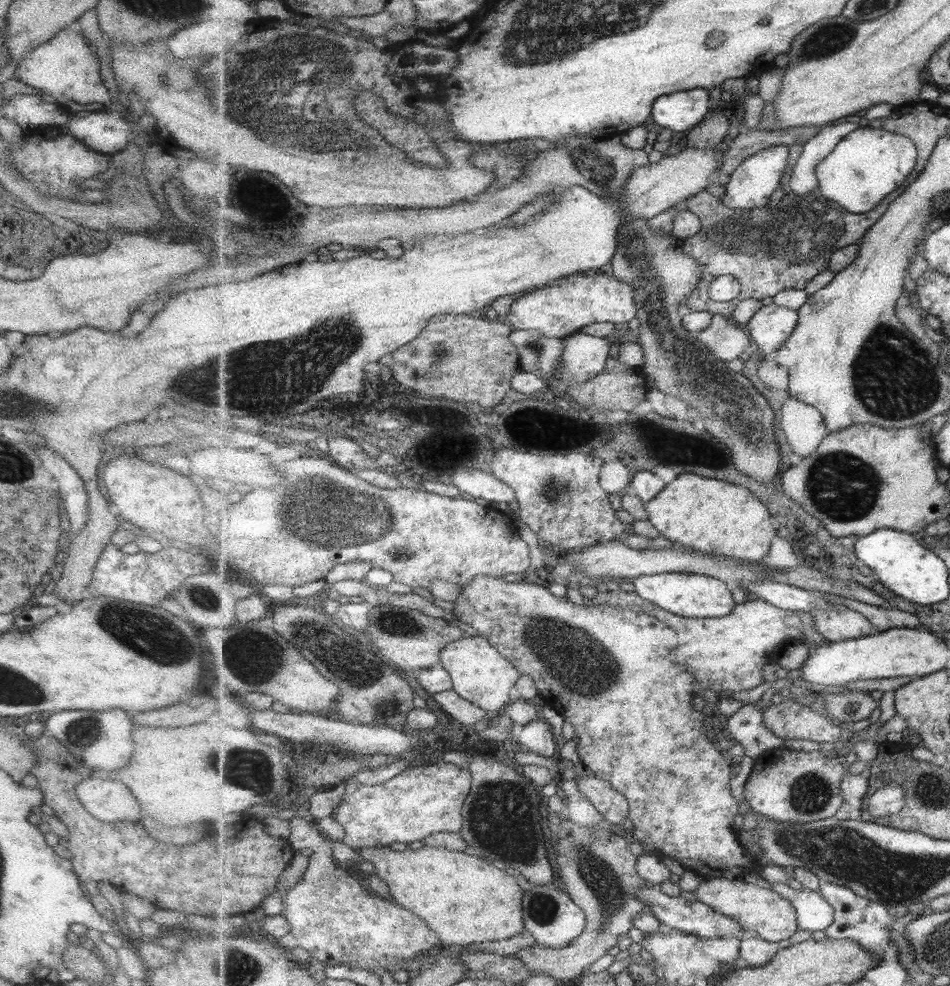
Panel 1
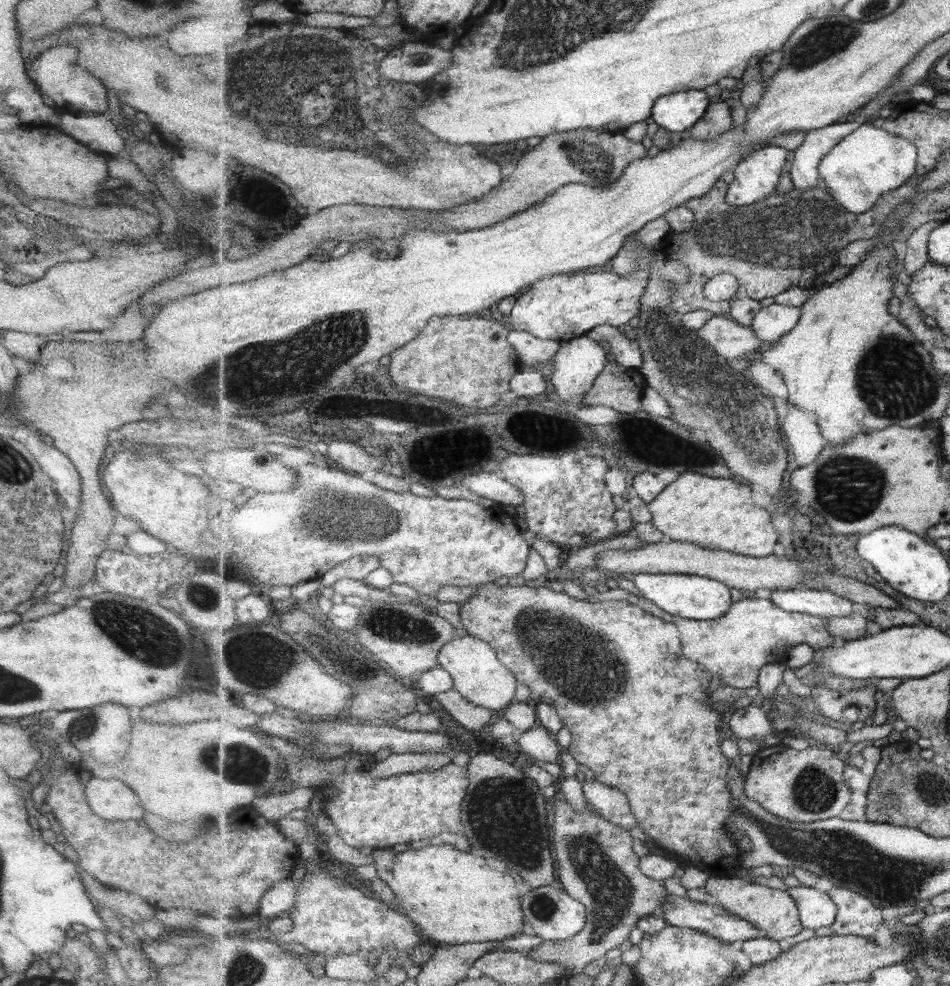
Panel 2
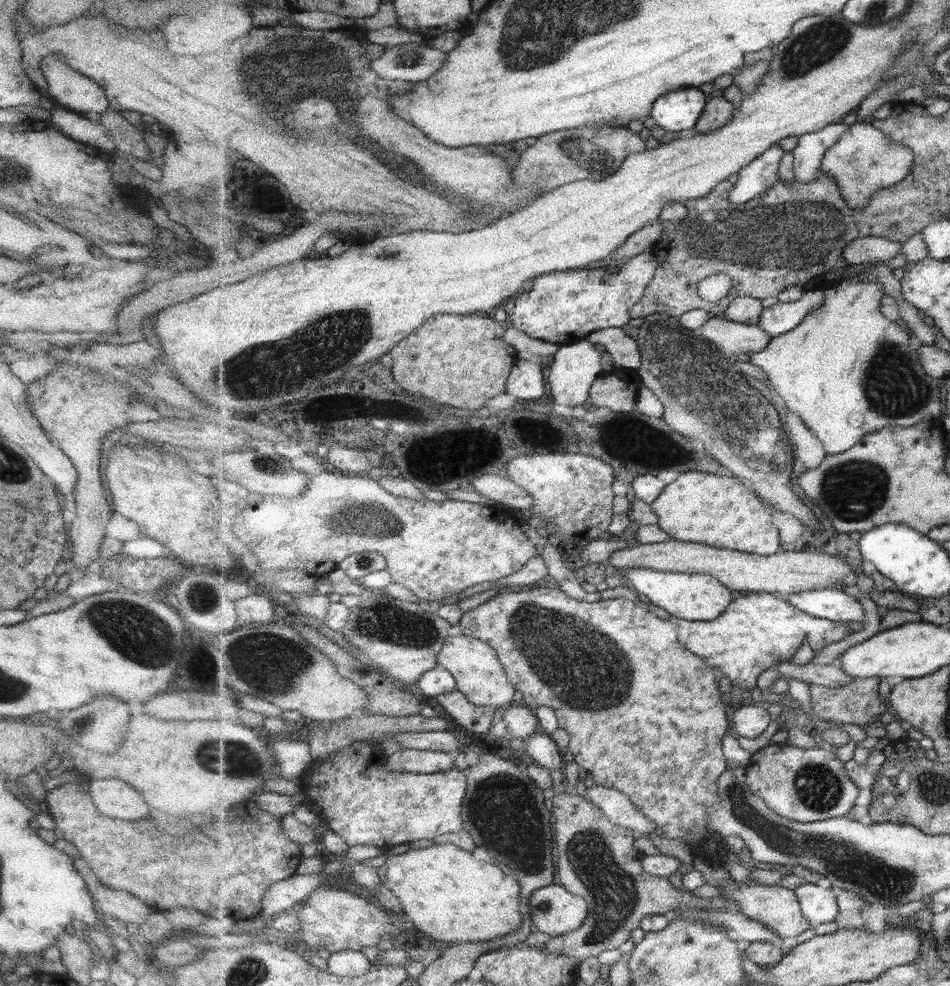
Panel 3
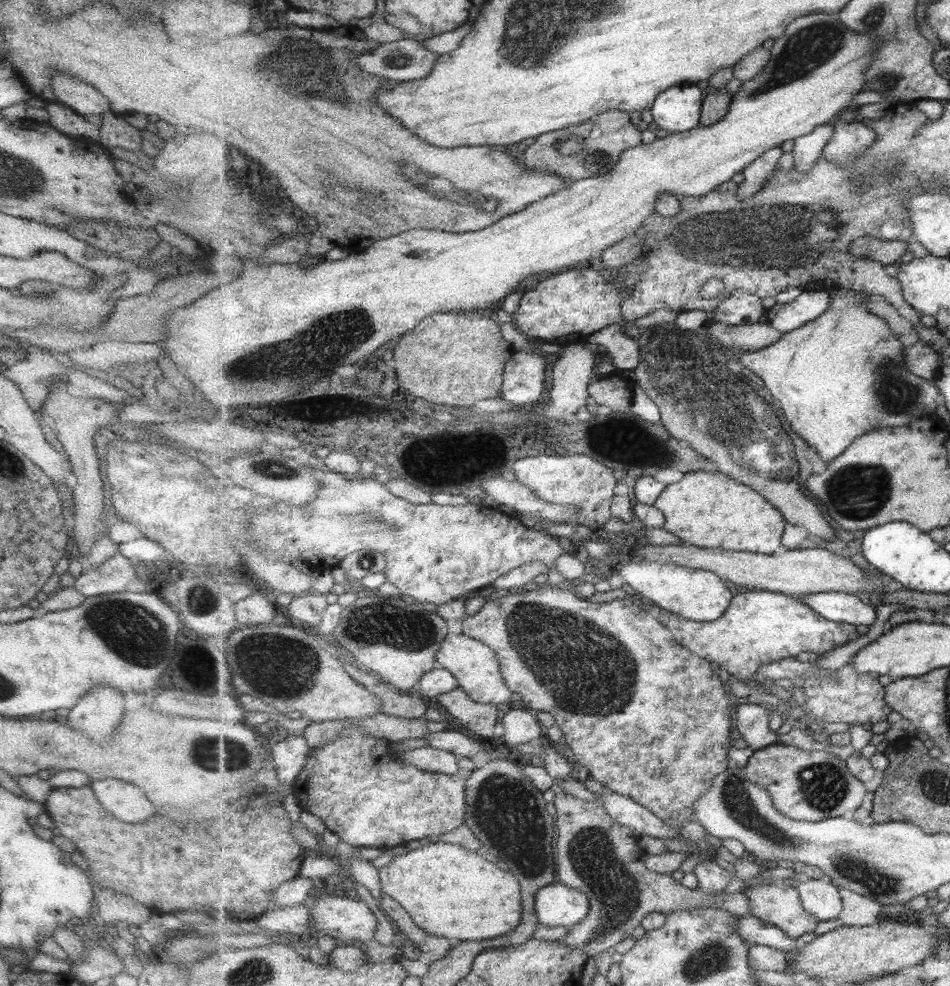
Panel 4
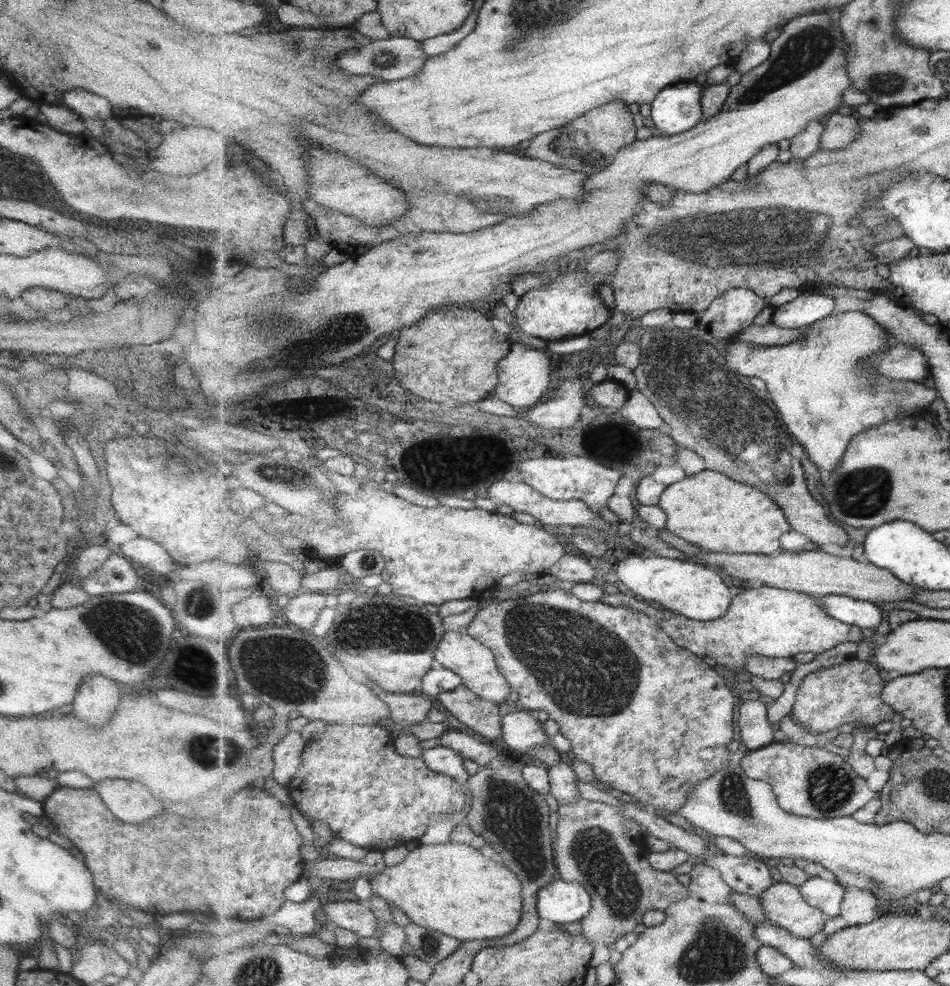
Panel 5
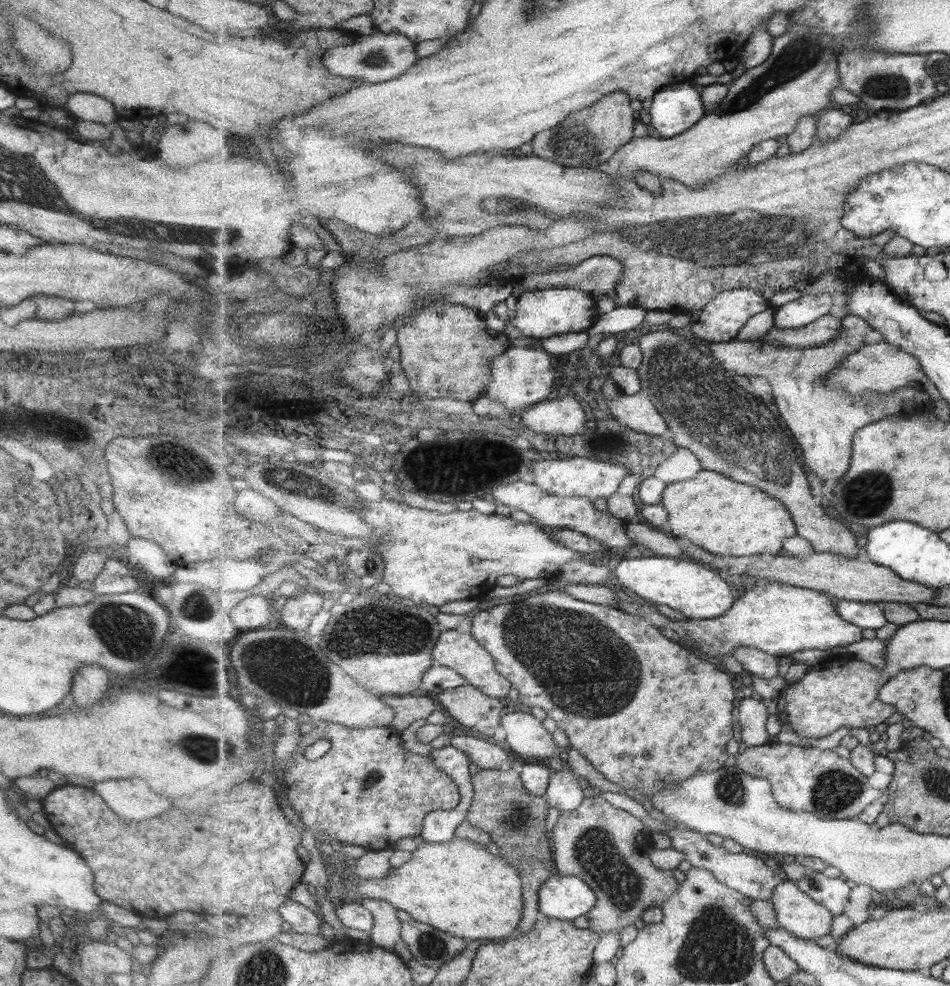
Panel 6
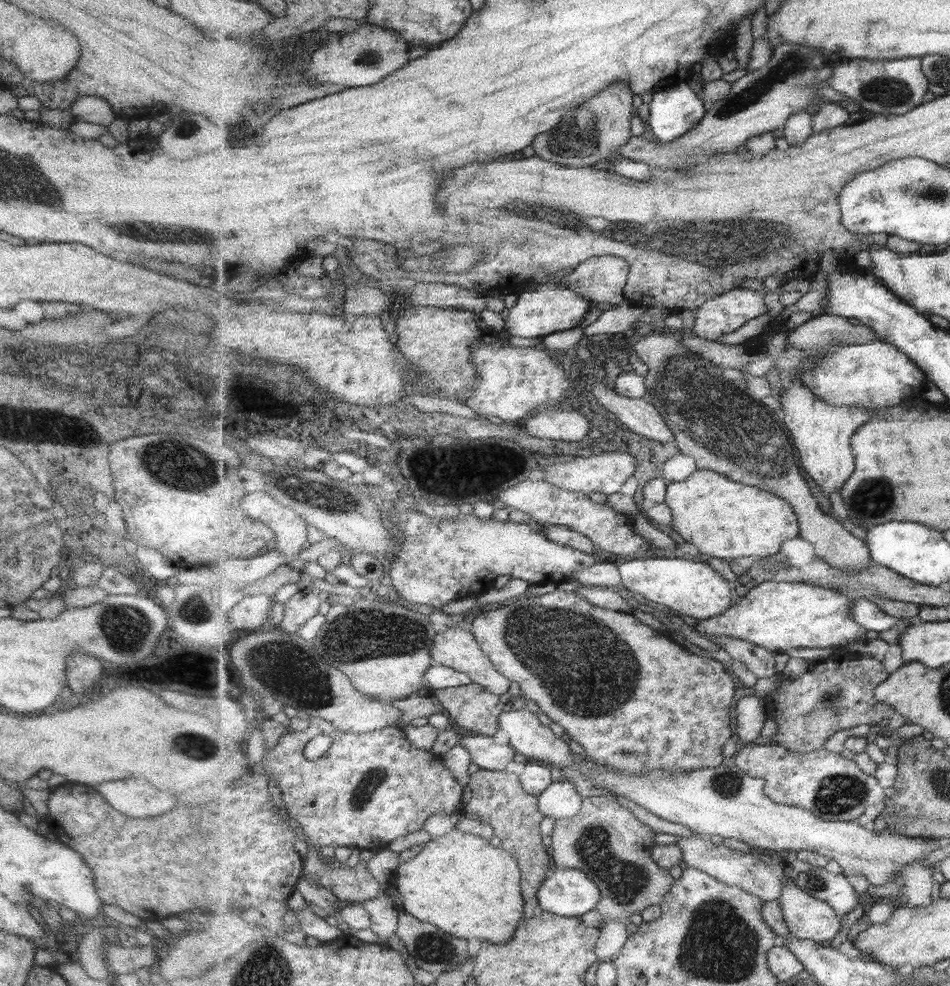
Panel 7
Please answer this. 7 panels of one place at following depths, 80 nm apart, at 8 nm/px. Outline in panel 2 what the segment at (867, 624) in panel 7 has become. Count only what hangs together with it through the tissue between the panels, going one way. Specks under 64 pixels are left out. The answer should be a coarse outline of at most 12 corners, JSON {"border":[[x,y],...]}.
{"border":[[775,589],[787,612],[849,616],[857,604],[822,589]]}

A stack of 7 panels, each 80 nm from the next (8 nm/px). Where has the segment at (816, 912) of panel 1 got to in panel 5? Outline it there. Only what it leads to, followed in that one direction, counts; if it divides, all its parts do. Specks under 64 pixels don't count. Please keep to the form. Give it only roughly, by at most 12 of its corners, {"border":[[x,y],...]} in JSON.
{"border":[[810,874],[805,901],[827,918],[842,914],[845,887]]}

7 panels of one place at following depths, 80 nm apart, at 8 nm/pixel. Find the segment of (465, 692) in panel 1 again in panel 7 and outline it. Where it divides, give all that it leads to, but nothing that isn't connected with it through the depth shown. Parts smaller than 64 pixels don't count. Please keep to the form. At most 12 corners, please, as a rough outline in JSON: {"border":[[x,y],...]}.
{"border":[[440,629],[438,664],[468,674],[495,695],[512,680],[496,670],[471,631]]}

